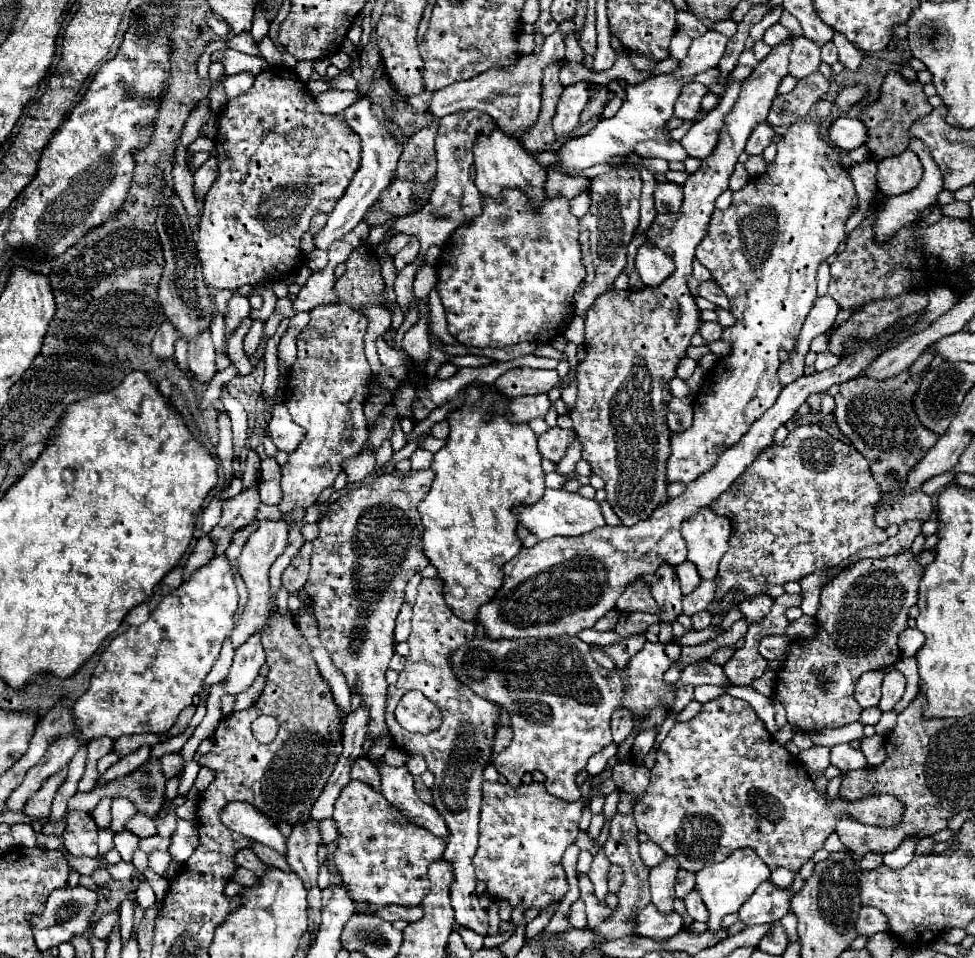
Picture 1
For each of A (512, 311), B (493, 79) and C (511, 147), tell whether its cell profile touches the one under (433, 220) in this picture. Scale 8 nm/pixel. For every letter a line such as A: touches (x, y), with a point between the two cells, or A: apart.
A: touches (465, 222)
B: touches (472, 109)
C: touches (474, 142)

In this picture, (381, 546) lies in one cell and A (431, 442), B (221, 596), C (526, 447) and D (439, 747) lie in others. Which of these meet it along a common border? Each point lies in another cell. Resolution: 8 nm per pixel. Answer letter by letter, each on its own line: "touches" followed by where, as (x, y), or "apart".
A: apart
B: apart
C: touches (420, 516)
D: touches (385, 712)

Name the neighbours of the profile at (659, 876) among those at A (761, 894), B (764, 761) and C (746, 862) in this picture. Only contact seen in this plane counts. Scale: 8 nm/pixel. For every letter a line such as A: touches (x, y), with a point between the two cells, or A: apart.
A: apart
B: touches (675, 858)
C: apart

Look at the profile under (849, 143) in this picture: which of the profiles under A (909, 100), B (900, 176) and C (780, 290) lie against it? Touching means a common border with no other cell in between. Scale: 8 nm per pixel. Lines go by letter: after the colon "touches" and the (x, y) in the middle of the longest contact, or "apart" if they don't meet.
A: touches (865, 129)
B: apart
C: touches (833, 146)

